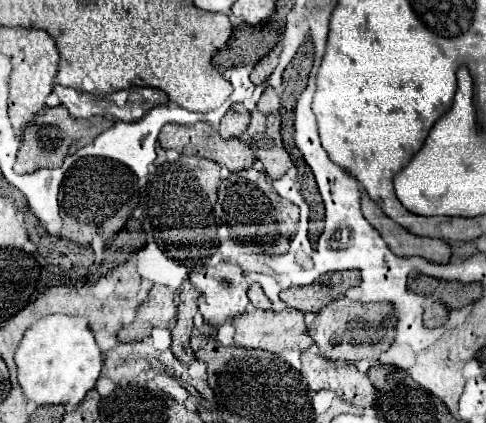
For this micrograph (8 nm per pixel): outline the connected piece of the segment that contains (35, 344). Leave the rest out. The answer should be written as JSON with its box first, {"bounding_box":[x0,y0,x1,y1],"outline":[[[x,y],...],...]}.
{"bounding_box":[16,314,102,404],"outline":[[[48,314],[32,324],[16,354],[18,384],[28,402],[34,404],[80,404],[90,388],[94,388],[102,370],[102,352],[94,340],[88,320],[80,316]]]}

